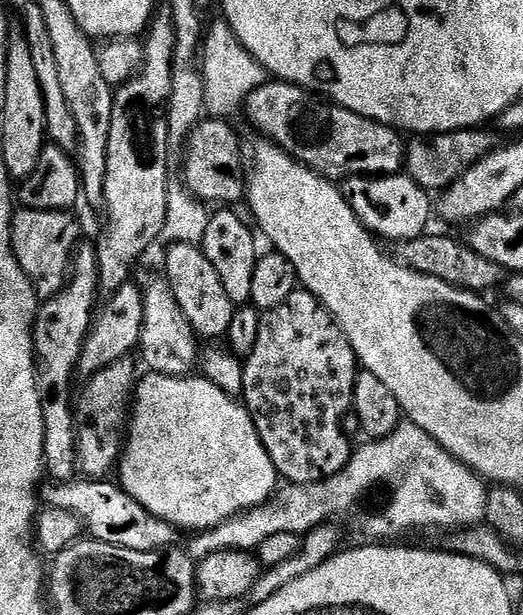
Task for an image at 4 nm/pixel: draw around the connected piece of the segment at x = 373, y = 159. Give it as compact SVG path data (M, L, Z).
M269 80L253 92L247 100L247 109L252 109L252 118L261 130L277 146L281 146L287 154L291 154L297 162L303 162L323 178L329 180L347 180L361 176L383 176L399 174L406 162L406 142L401 131L395 126L387 126L375 122L372 118L358 116L346 108L337 106L331 100L322 100L321 95L295 86L292 82Z

